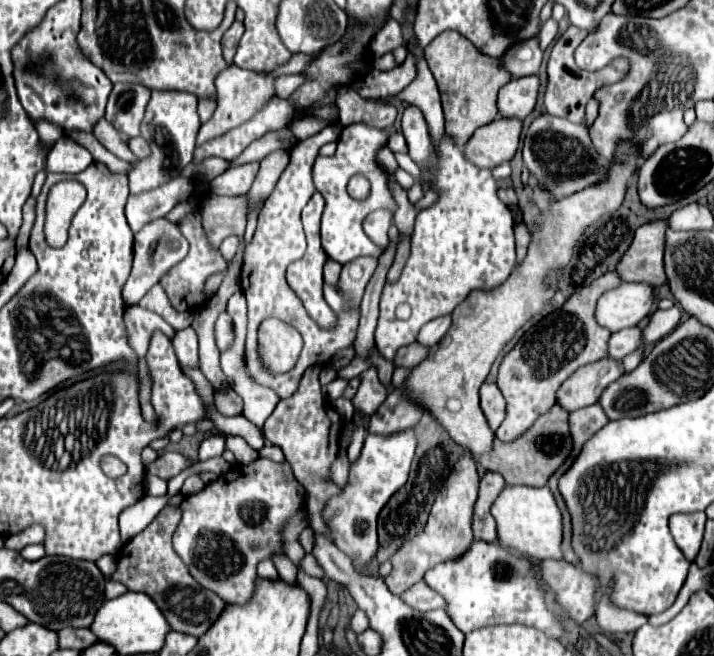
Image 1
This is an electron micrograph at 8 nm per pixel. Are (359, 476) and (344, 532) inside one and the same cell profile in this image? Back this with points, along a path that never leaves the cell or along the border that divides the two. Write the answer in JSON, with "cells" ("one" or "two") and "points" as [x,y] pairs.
{"cells":"one","points":[[352,504]]}

